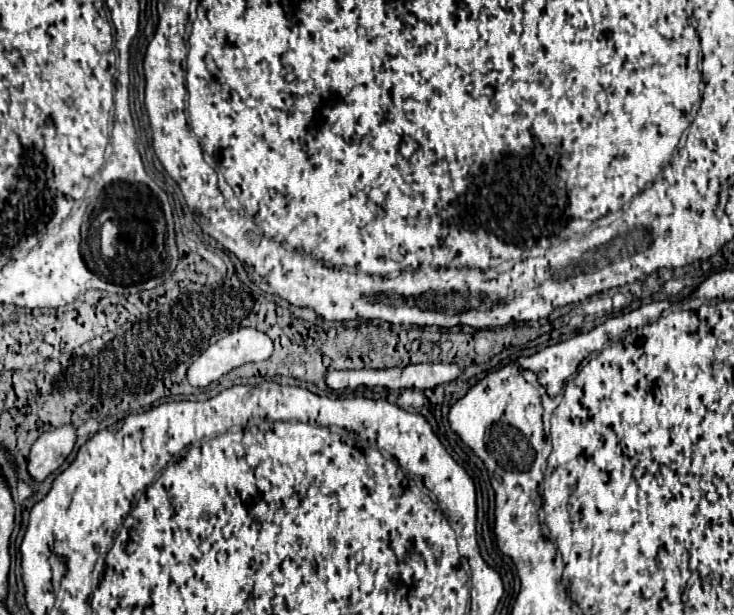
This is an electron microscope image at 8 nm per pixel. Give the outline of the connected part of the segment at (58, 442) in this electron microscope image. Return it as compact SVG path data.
M64 425L60 429L42 433L30 449L28 473L34 481L42 483L52 471L56 471L70 455L76 441L76 429Z

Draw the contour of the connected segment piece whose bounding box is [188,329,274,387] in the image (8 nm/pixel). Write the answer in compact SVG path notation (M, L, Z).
M238 329L230 335L226 335L224 339L220 339L218 343L210 345L200 357L196 363L192 363L192 367L188 369L188 381L194 385L194 387L206 387L210 385L212 381L218 381L222 375L226 375L228 371L244 365L244 363L250 363L250 361L264 361L272 355L272 341L268 335L256 331L256 329Z

